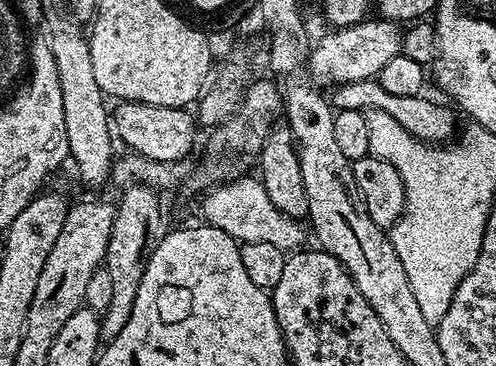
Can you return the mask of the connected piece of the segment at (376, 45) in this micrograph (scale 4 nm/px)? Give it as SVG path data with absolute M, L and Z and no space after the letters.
M366 18L347 27L334 27L309 49L307 72L313 75L312 83L317 86L340 86L374 79L386 62L401 55L402 35L402 29L394 21L380 18Z

